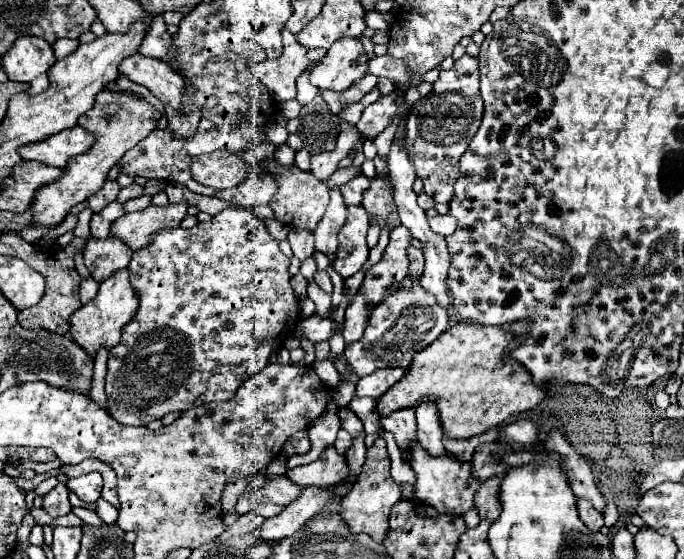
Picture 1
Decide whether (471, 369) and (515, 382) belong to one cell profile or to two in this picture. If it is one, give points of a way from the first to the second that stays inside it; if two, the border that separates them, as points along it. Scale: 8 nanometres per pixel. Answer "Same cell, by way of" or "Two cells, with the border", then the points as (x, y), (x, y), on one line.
Same cell, by way of (496, 377)

